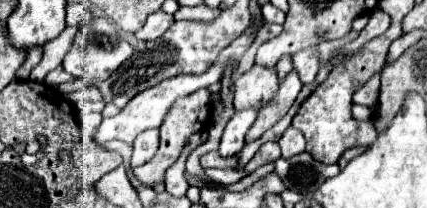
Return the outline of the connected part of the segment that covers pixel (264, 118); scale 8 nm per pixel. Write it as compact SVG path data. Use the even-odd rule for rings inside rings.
M291 70L285 76L285 82L279 84L279 90L273 96L273 100L267 102L267 106L259 110L259 116L257 116L255 124L249 128L249 134L245 136L245 142L257 140L265 130L269 130L273 124L277 124L287 114L287 110L293 106L293 102L297 98L297 94L301 92L301 88L303 88L303 84L297 78L297 72Z

